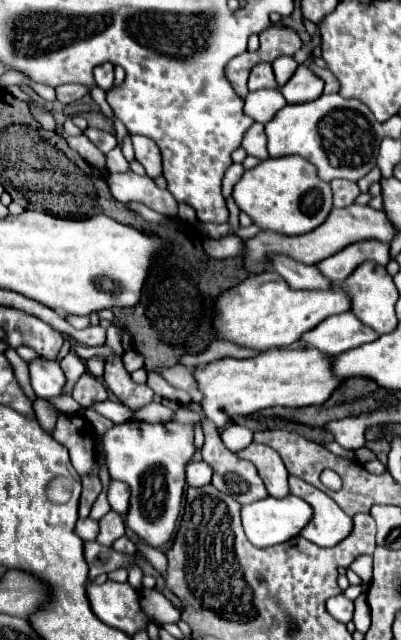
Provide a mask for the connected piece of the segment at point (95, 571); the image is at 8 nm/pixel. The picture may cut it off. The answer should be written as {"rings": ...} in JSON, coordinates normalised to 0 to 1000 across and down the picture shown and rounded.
{"rings":[[[212,847],[212,875],[222,881],[222,903],[227,906],[247,897],[272,897],[292,888],[312,888],[317,881],[337,878],[342,869],[347,869],[347,863],[337,869],[307,869],[307,866],[287,863],[282,856],[252,853],[242,847]]]}

